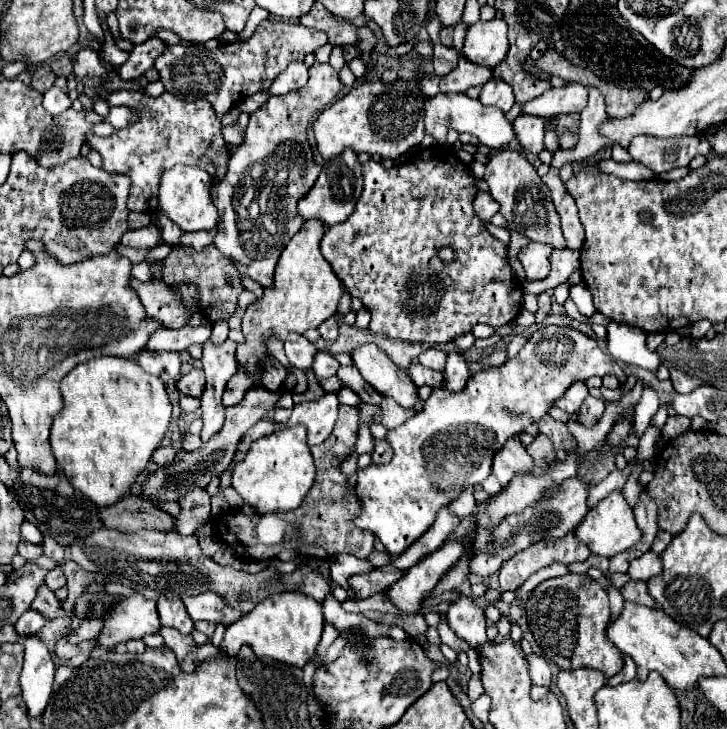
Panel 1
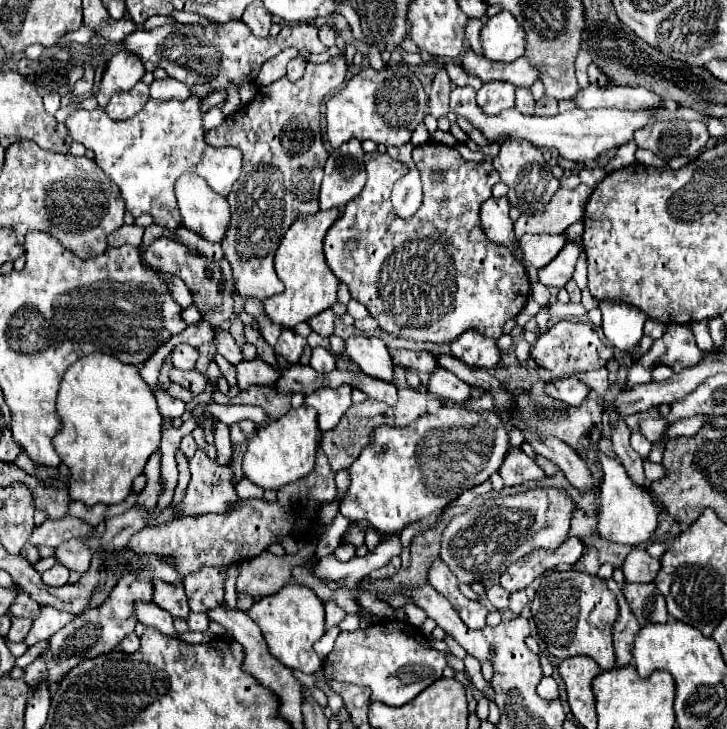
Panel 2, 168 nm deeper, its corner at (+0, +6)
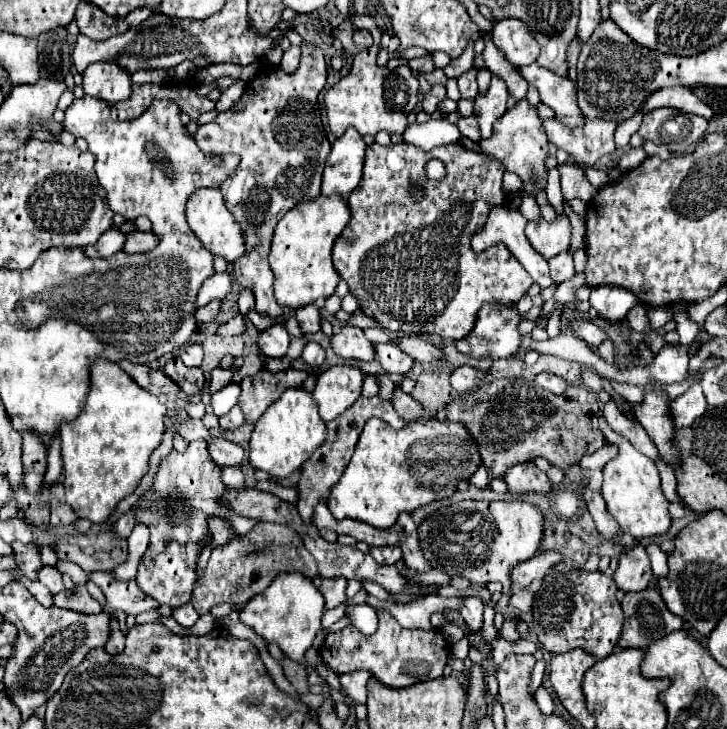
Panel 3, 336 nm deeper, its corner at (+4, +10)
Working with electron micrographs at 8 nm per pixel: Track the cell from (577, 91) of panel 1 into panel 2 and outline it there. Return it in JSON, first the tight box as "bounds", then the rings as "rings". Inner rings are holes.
{"bounds":[573,84,663,110],"rings":[[[607,84],[607,86],[589,86],[579,90],[573,96],[575,104],[583,110],[591,108],[661,108],[663,102],[659,100],[657,94],[645,90],[645,88],[627,88],[627,86],[617,86],[617,84]]]}

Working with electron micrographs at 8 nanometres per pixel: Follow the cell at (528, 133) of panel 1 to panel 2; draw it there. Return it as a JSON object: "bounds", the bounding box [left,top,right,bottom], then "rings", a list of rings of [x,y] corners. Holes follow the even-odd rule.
{"bounds":[515,88,535,114],"rings":[[[517,88],[515,90],[515,110],[521,114],[533,114],[535,108],[535,100],[531,96],[531,92],[527,88]]]}

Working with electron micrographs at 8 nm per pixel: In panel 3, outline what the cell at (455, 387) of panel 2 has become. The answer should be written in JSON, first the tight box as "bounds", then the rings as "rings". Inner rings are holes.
{"bounds":[451,366,487,394],"rings":[[[461,366],[451,374],[451,386],[459,392],[459,394],[467,394],[471,392],[483,378],[487,376],[487,372],[477,370],[473,366]]]}

